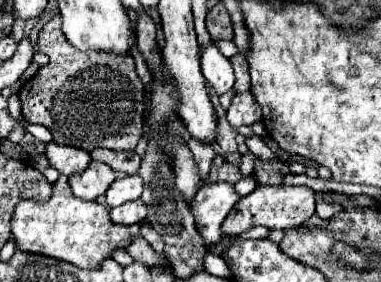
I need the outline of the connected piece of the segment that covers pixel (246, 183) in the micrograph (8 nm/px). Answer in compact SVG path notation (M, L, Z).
M246 176L246 178L242 178L240 182L236 182L236 184L234 184L234 188L236 188L236 192L238 192L240 196L250 194L256 186L258 186L258 182L256 182L256 180L252 180L252 176Z

